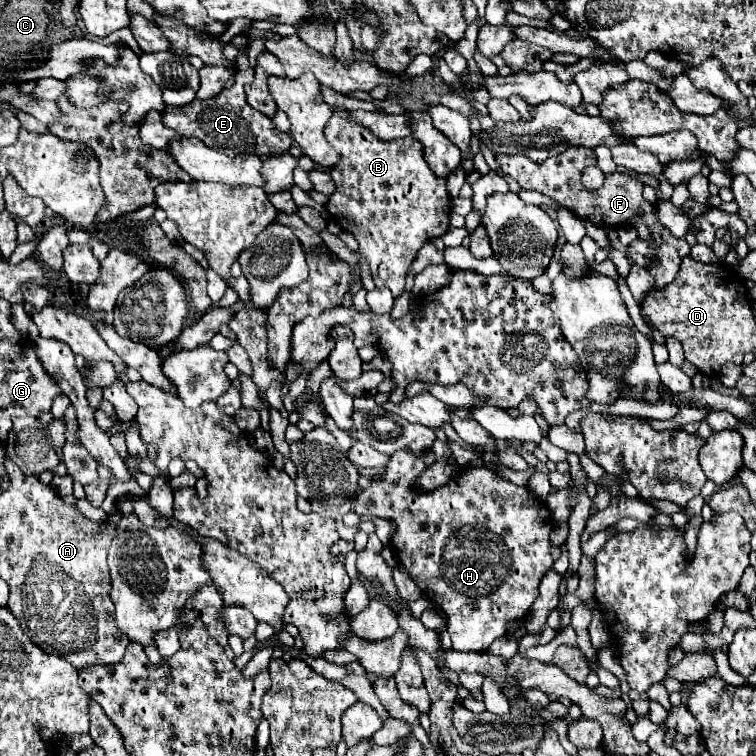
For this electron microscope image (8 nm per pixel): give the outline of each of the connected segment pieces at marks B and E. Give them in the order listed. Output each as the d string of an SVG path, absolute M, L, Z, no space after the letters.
M346 110L336 112L328 120L324 130L326 140L340 154L340 162L336 162L336 166L330 172L338 188L328 198L326 210L342 230L354 234L354 238L358 240L358 254L362 254L370 262L376 288L390 288L394 298L398 298L404 292L406 276L420 248L426 242L446 234L450 226L450 196L446 192L446 178L438 178L430 170L430 166L426 166L426 160L422 158L422 146L418 146L418 140L414 140L412 136L384 142L376 138L368 128L358 124L352 126L350 122L346 122L346 116Z
M238 58L238 74L236 82L230 88L224 88L220 94L206 98L206 100L194 100L186 106L168 106L164 112L164 124L172 130L176 130L180 136L194 136L202 140L206 146L214 150L222 150L226 156L246 156L246 154L258 154L258 156L274 156L284 154L292 146L292 138L286 132L278 132L270 118L262 112L254 110L246 102L244 86L254 80L252 68L248 64L248 58Z

